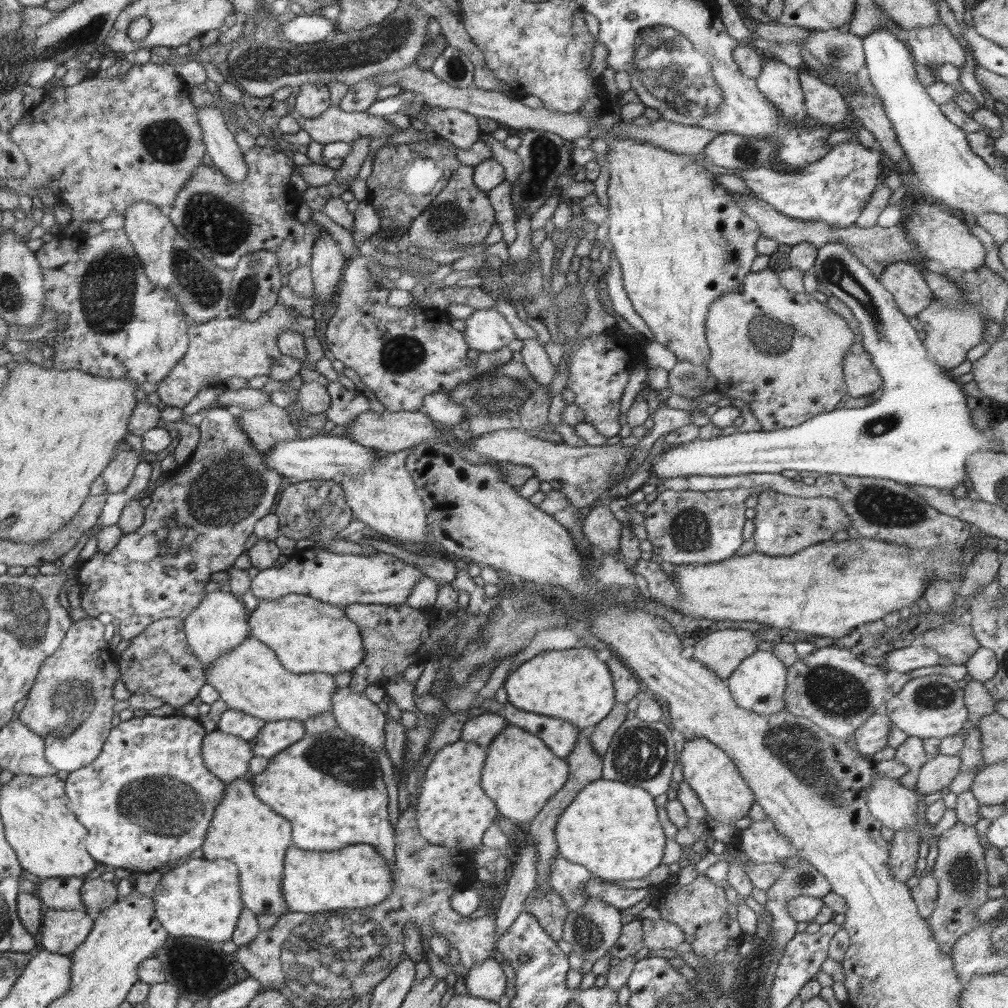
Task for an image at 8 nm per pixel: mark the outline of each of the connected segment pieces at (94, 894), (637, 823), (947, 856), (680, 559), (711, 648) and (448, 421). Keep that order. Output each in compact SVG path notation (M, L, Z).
M101 877L84 878L80 890L86 914L94 920L104 909L119 901L116 888L116 881L104 881Z
M598 779L587 784L558 817L558 854L605 880L647 878L663 859L667 837L658 821L654 797L622 781Z
M958 821L952 828L941 833L937 840L938 856L932 870L937 880L938 892L936 909L927 919L934 940L948 953L954 943L981 922L975 916L976 910L988 902L988 871L984 848L980 845L974 826Z
M763 486L702 492L666 489L644 513L647 539L662 560L674 565L710 564L729 559L745 541L742 539L742 527L747 520L744 502L750 495L760 496L762 492L767 492Z
M718 630L712 633L707 632L705 637L694 646L691 658L702 663L706 669L712 670L722 680L728 679L744 658L758 652L758 643L750 630Z
M433 392L424 396L423 412L432 420L440 422L445 427L452 428L465 424L465 408L456 404L443 392Z

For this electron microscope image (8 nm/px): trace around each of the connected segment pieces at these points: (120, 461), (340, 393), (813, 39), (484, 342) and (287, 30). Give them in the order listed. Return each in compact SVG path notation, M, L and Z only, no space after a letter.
M116 450L108 466L102 471L102 478L106 481L107 490L112 496L127 489L128 483L133 479L135 468L140 458L133 450Z
M338 380L328 383L326 388L331 401L324 413L327 420L332 420L336 426L347 427L352 424L355 416L370 411L365 391L348 389Z
M809 29L811 32L802 42L822 64L833 66L845 73L856 73L865 64L865 52L863 51L863 39L850 31L840 33L838 29L832 31Z
M493 308L475 310L465 322L463 335L470 349L489 353L507 347L517 338L506 318Z
M305 14L285 18L281 26L283 40L294 44L322 42L329 34L338 34L335 22L320 14Z

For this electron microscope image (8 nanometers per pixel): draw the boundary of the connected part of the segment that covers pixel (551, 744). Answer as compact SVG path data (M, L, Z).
M507 702L504 704L504 718L512 725L536 735L558 758L566 759L577 741L580 729L571 722L520 710Z

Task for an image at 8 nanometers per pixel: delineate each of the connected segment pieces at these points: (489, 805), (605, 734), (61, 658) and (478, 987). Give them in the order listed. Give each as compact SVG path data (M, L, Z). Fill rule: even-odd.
M461 738L440 747L435 753L421 780L421 793L415 809L419 834L430 844L469 850L482 843L483 834L499 812L496 803L481 787L486 756L486 747Z
M616 703L612 711L608 713L594 728L588 731L589 741L592 743L600 760L604 760L607 748L614 742L614 736L619 726L626 720L629 710L625 704Z
M87 617L70 625L60 647L52 656L48 656L35 678L34 686L28 692L26 706L19 712L19 719L38 736L44 739L44 757L56 771L67 773L78 768L90 766L98 758L103 742L108 738L114 716L114 683L120 678L119 666L115 663L112 652L104 640L105 626L96 617Z
M496 957L473 964L464 971L464 977L467 992L473 997L498 1003L500 996L506 992L506 975Z

